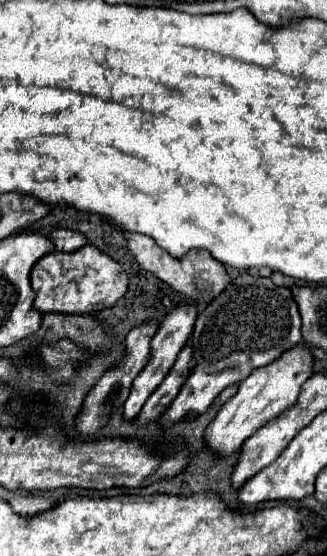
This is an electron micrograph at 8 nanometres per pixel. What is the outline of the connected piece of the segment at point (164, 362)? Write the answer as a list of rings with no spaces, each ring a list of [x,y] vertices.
[[[180,305],[180,307],[176,307],[172,313],[166,315],[166,319],[164,319],[162,325],[158,327],[156,335],[152,337],[152,345],[150,345],[150,347],[152,347],[150,361],[148,361],[148,365],[140,371],[140,375],[134,379],[134,383],[132,383],[132,391],[130,391],[130,397],[128,397],[126,403],[124,403],[124,413],[122,413],[124,421],[134,419],[134,417],[140,413],[142,405],[146,403],[146,399],[148,399],[148,397],[154,393],[154,389],[164,381],[164,377],[168,375],[170,367],[174,365],[178,353],[182,351],[182,345],[184,345],[186,339],[190,337],[192,327],[194,327],[194,321],[196,321],[196,311],[194,311],[194,307],[186,307],[186,305]]]

